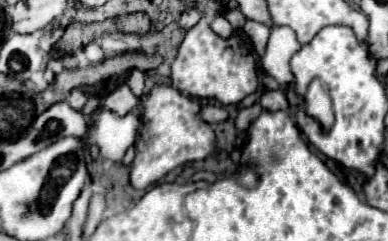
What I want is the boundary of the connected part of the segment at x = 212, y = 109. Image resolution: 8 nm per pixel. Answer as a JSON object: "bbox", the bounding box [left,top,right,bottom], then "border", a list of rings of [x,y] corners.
{"bbox":[201,104,229,124],"border":[[[205,104],[201,108],[201,118],[209,124],[219,124],[219,122],[225,122],[229,118],[229,112],[217,104]]]}

